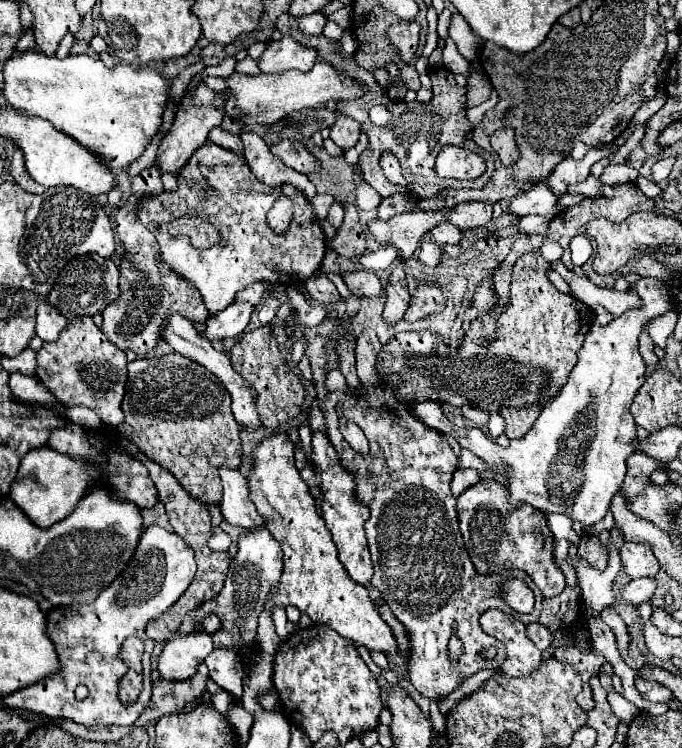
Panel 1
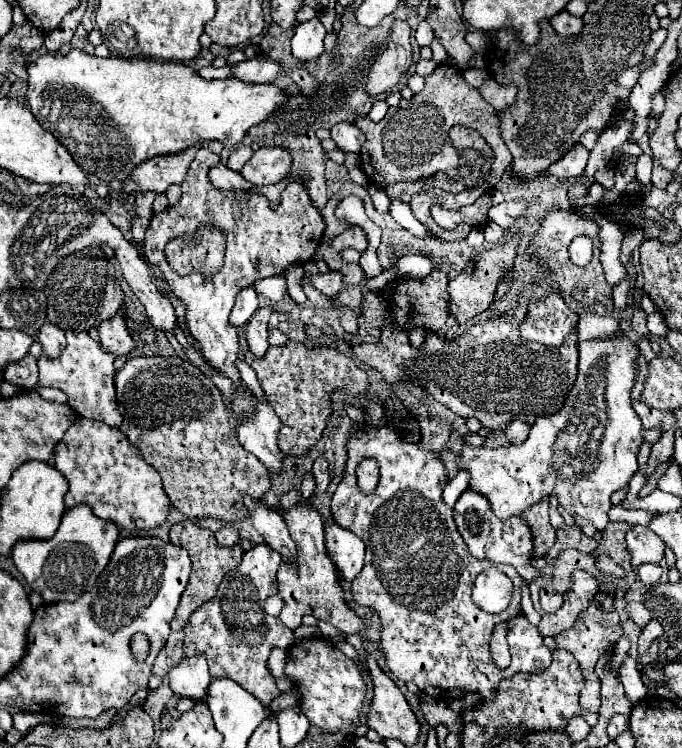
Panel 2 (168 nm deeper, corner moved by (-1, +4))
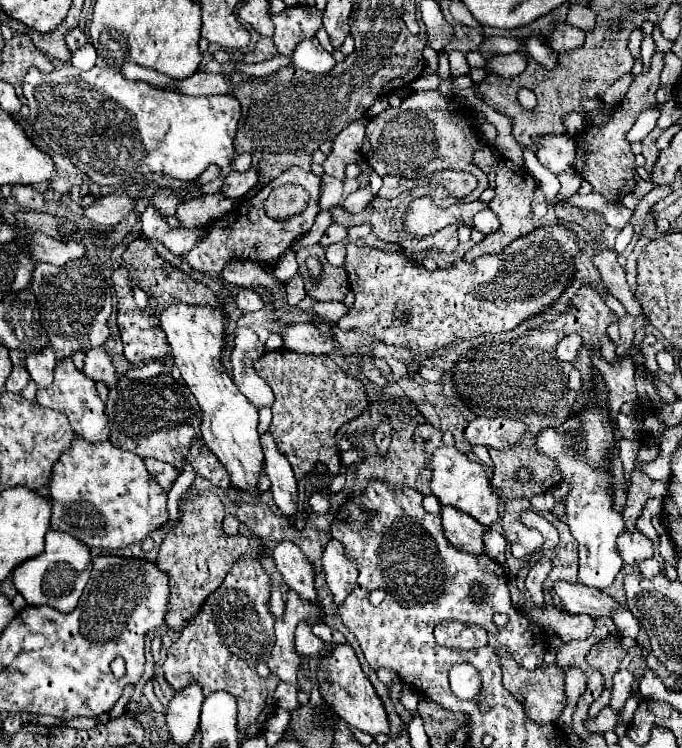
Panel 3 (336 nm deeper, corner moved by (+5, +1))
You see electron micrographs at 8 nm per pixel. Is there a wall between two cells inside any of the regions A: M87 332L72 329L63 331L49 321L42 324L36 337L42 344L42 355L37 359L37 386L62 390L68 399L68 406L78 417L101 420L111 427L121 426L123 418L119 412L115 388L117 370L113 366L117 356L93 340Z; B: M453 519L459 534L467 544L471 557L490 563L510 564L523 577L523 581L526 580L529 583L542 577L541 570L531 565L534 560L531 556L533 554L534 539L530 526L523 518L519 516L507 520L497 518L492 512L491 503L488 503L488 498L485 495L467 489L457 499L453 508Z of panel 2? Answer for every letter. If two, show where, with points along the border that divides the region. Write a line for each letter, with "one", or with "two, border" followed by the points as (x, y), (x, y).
A: two, border (64, 331), (65, 345), (60, 353), (54, 358), (46, 354), (42, 355)
B: one

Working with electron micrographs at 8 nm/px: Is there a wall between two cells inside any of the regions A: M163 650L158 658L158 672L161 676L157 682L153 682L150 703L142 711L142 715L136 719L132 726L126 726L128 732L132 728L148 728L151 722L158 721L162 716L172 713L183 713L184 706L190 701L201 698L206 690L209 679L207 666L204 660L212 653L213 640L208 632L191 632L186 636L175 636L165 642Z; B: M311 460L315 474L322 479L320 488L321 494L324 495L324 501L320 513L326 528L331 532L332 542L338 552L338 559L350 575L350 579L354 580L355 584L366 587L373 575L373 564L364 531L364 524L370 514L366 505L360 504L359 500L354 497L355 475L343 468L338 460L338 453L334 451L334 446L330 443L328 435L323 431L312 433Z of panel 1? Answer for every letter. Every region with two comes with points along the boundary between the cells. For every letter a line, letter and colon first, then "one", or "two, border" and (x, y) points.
A: two, border (203, 664), (188, 679), (166, 680), (161, 676)
B: one

